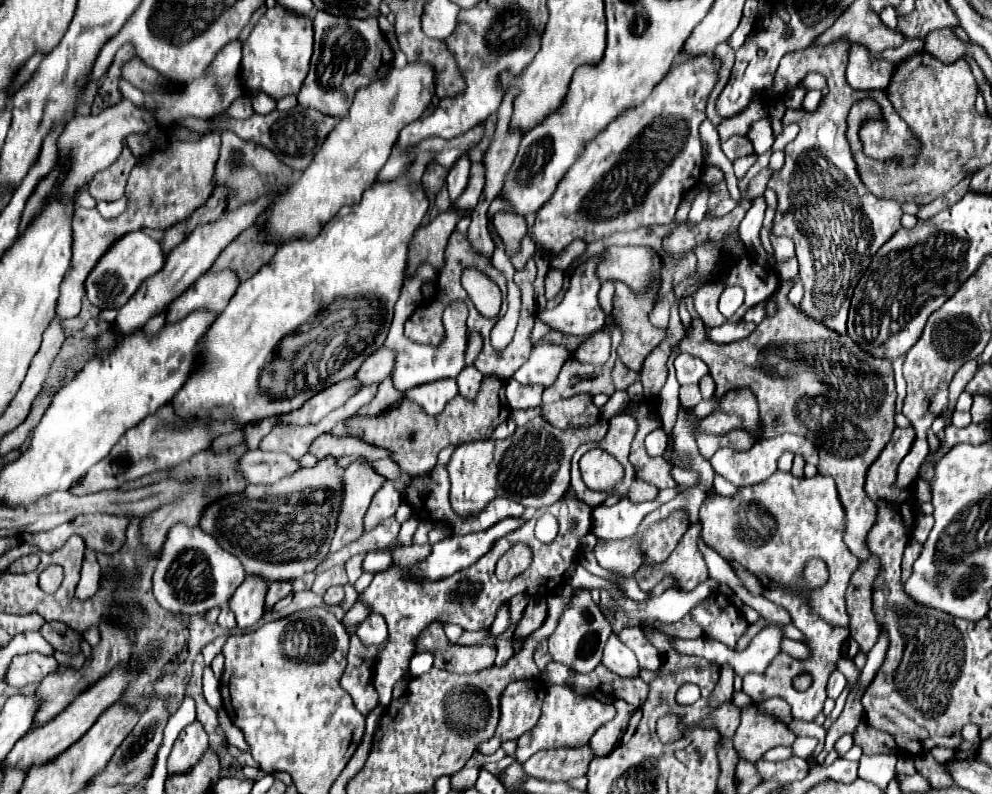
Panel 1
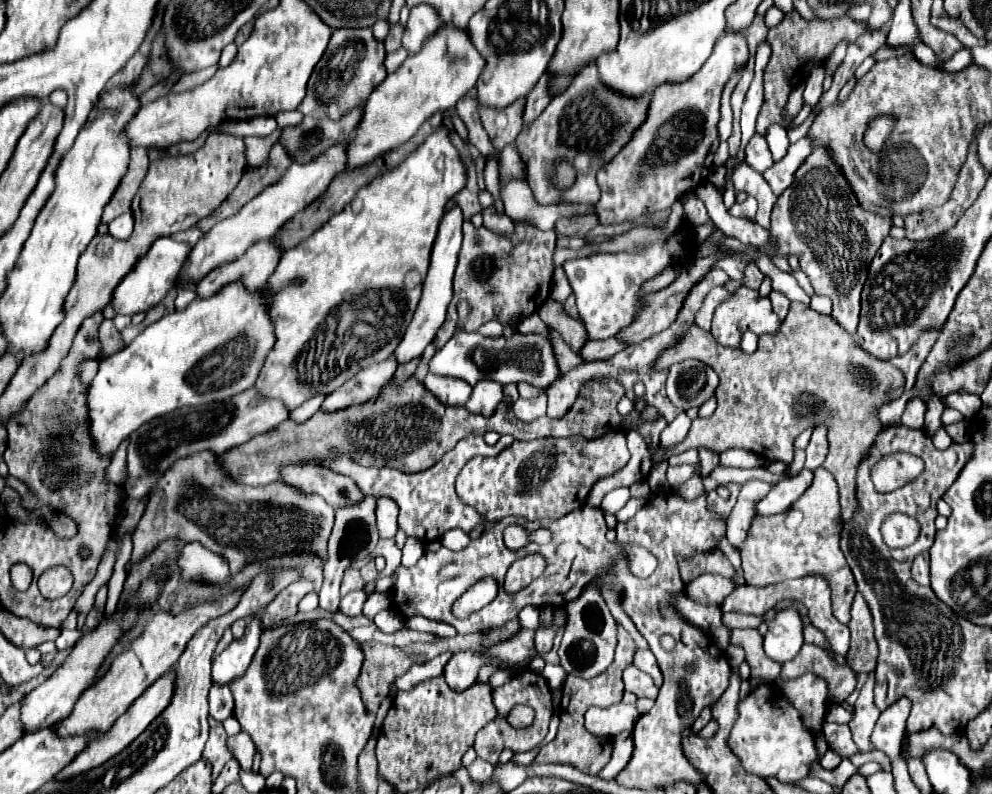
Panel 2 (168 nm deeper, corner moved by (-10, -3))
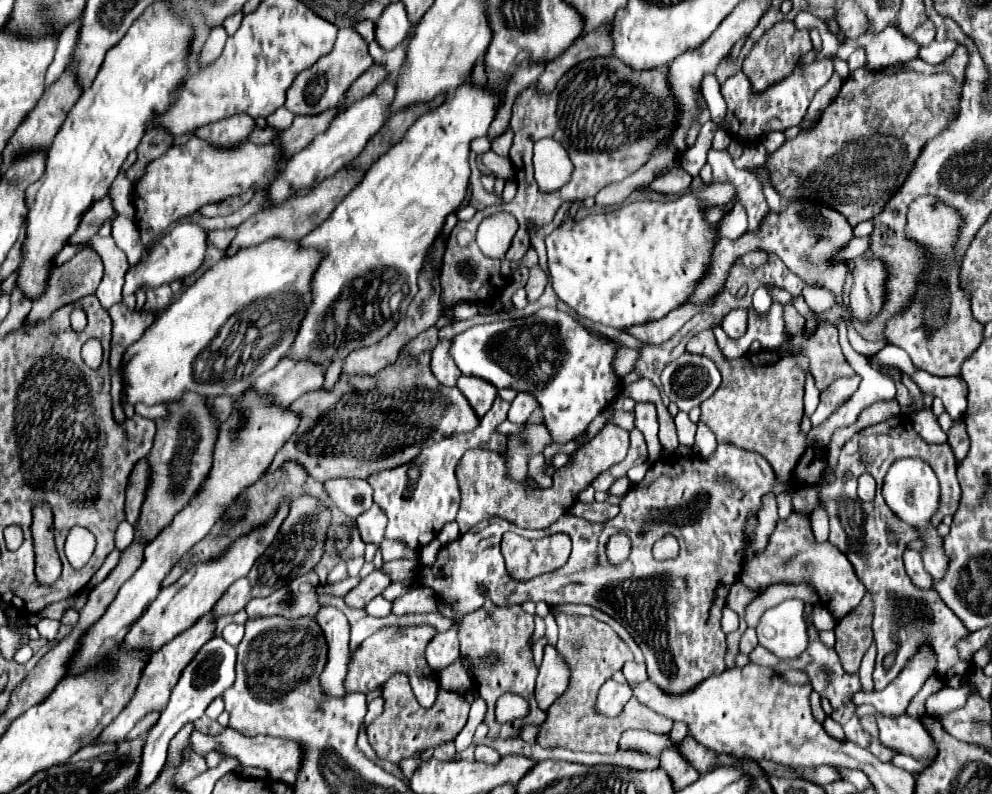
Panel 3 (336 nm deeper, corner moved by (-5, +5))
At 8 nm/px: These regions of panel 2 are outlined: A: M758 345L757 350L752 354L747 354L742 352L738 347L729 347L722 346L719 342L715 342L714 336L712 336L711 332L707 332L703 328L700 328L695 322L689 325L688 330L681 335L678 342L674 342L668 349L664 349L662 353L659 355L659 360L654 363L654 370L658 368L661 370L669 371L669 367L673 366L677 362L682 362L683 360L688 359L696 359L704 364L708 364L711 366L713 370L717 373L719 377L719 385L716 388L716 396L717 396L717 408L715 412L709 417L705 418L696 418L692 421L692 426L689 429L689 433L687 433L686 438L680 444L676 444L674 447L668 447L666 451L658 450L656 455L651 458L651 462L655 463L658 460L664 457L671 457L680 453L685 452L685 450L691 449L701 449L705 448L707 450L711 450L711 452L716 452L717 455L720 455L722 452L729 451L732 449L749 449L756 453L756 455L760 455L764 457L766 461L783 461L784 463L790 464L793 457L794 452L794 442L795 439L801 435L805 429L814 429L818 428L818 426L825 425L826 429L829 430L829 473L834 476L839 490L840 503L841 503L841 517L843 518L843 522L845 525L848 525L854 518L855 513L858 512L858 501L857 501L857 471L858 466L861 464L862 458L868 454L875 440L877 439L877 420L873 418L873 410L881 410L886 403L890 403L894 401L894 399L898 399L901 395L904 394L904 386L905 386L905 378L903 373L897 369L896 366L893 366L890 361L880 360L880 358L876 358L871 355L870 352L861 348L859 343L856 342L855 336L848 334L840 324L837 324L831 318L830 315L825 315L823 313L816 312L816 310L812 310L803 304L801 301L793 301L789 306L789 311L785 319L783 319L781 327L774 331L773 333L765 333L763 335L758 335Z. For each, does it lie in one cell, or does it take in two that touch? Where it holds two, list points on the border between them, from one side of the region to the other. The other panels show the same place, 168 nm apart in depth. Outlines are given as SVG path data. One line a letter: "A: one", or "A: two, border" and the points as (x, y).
A: one

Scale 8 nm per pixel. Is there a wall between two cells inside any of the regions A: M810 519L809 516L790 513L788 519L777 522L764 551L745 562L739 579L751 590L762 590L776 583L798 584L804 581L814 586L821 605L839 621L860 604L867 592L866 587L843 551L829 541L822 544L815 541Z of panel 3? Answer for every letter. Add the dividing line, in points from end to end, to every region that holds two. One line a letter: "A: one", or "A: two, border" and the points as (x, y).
A: one

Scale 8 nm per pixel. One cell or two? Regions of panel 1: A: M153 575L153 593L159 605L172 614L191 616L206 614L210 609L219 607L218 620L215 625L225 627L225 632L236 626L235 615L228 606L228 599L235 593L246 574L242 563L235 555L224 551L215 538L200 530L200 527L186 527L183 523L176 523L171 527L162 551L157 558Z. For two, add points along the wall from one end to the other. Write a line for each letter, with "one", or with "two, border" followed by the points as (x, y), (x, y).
A: one

